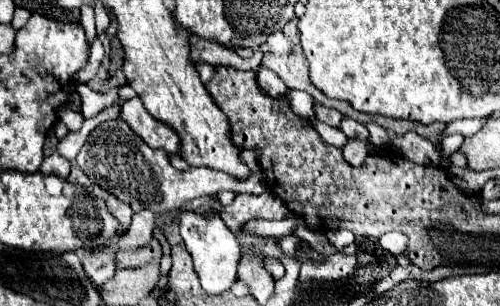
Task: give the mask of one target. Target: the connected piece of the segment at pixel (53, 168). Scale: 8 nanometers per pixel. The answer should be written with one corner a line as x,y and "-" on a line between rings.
53,153
51,157
47,157
43,163
41,163
41,173
43,175
57,175
61,179
67,179
71,171
71,163
65,161
59,153

